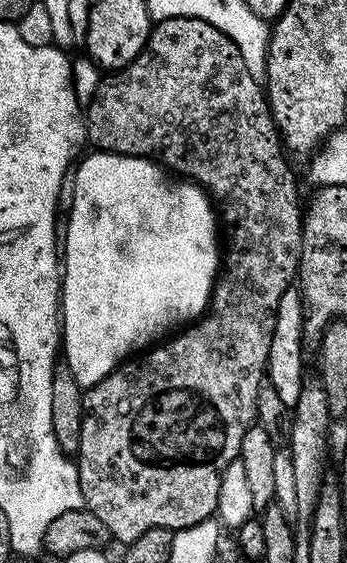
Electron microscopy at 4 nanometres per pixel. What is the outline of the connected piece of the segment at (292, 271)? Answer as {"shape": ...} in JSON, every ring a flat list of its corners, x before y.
{"shape":[[169,17,157,22,151,28,150,37,140,55,136,55,136,59,132,59,132,63,128,63,125,69,103,77,106,78,99,83,90,106,87,104,84,109,89,144,94,144,93,148,103,153,148,157,173,171,179,178,193,181,199,189,208,194,220,222,221,236,224,238,224,268,214,282,209,306,201,318,195,320,185,331,175,332,169,339,147,348,141,355,131,356,121,362,107,377,100,379,100,383,89,386,82,394,82,426,80,443,76,450,76,464,83,503,92,515,96,515,96,519,100,519,100,523,104,523,107,534,113,540,115,537,116,540,122,541,121,543,129,543,140,539,140,535,153,529,187,529,201,521,209,521,217,514,222,472,228,467,228,463,239,460,240,439,244,439,244,431,248,431,255,420,257,391,260,381,267,376,266,364,270,358,280,295,284,295,284,291,295,284,298,276,298,259,302,255,303,210,300,208,300,201,298,205,298,185,294,182,294,173,290,170,289,159,286,158,288,153,282,144,282,134,270,114,270,102,266,99,263,86,259,78,254,77,252,71,248,71,248,63,244,63,244,55,240,55,236,43,232,43,232,39,224,35,224,31,212,27,212,23,195,17]]}

